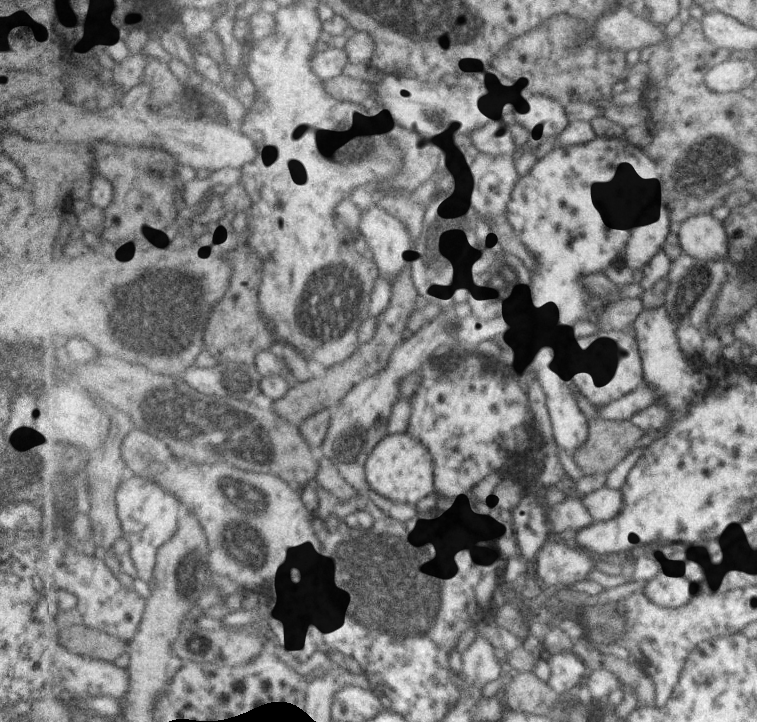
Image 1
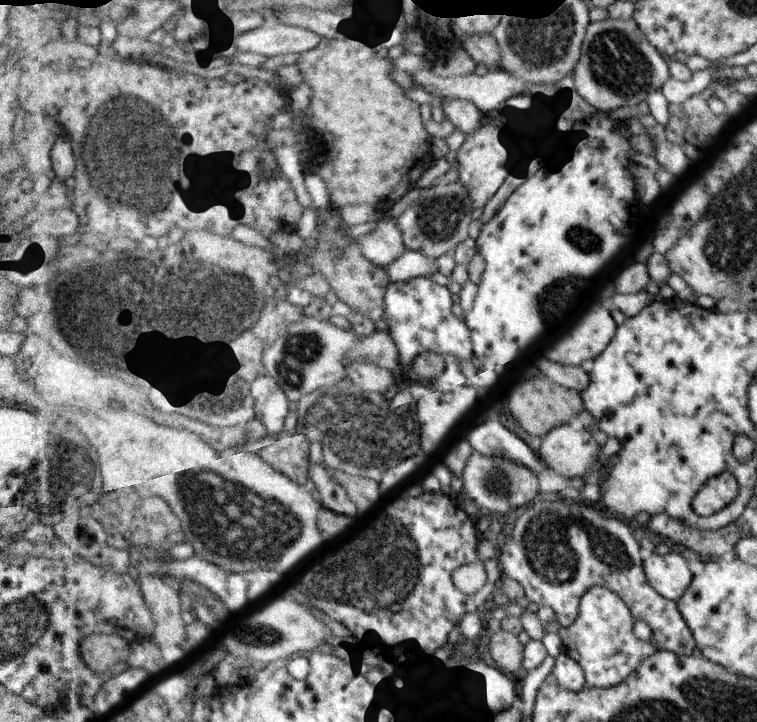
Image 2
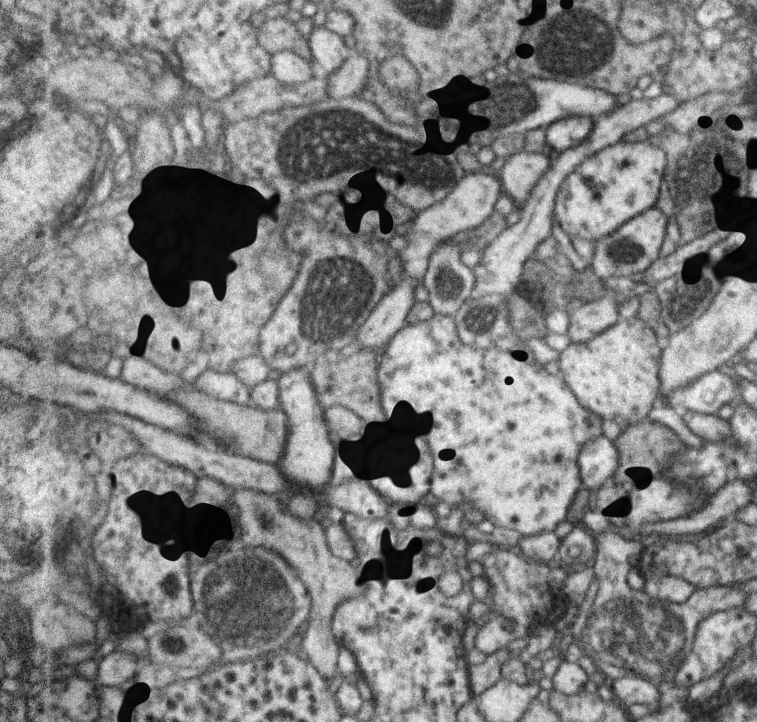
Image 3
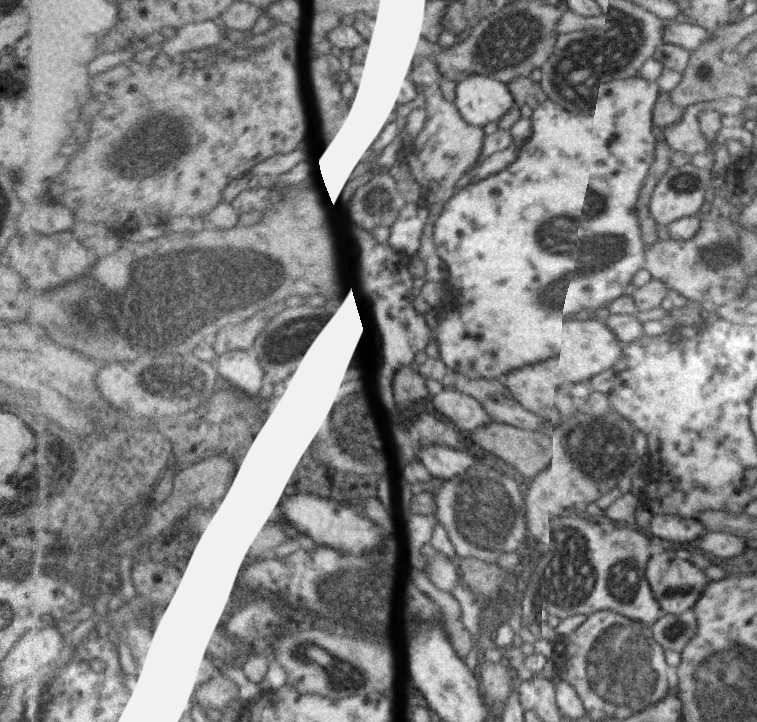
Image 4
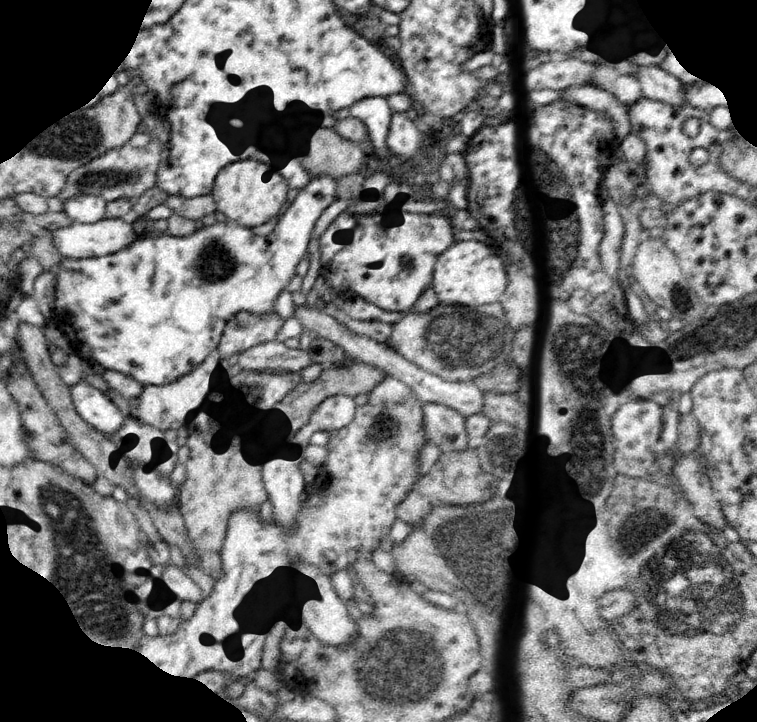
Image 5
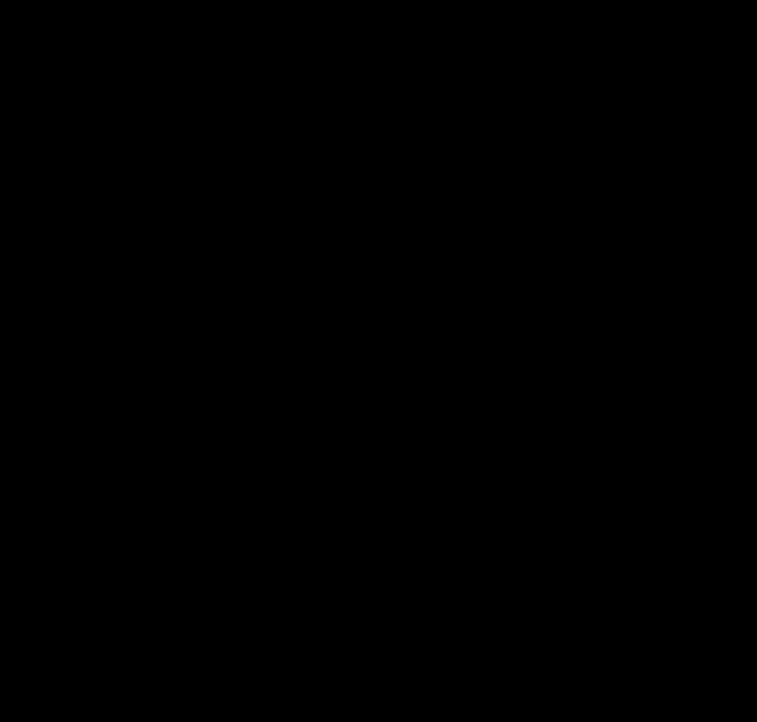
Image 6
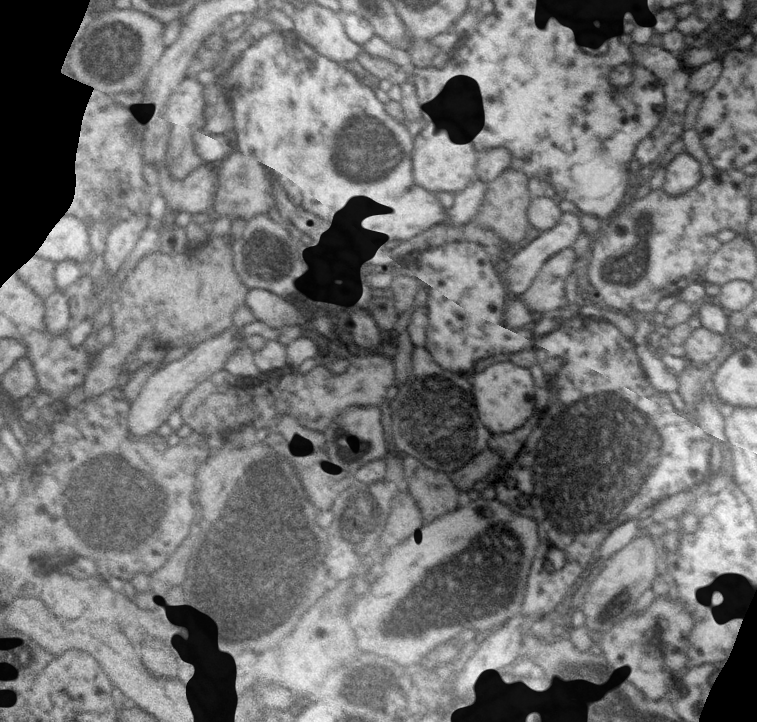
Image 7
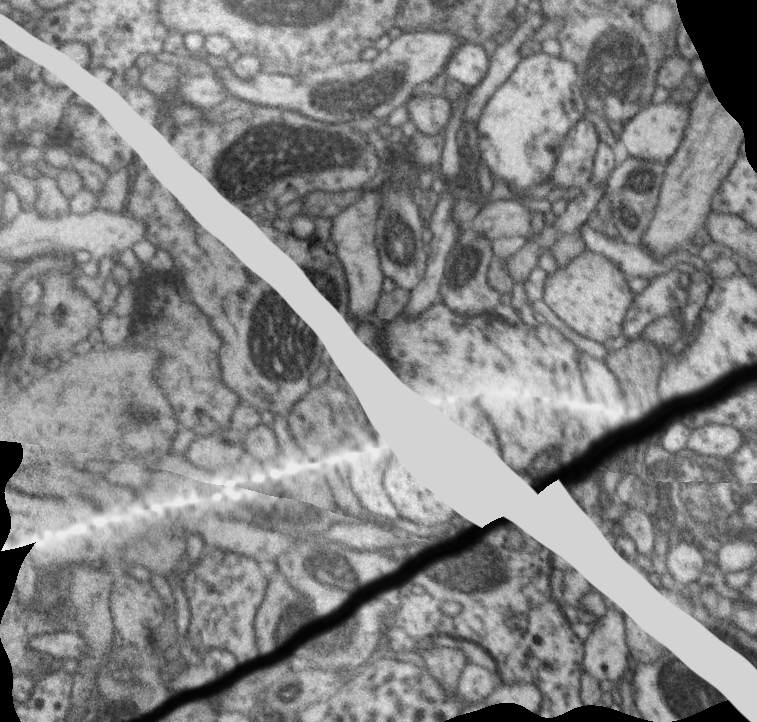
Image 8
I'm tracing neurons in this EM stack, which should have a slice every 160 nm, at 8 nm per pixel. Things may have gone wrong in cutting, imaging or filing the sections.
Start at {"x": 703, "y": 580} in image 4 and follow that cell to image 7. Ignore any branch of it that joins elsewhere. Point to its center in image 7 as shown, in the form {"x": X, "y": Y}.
{"x": 684, "y": 171}

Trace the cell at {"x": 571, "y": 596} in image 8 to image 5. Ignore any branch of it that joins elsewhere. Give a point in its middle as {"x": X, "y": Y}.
{"x": 558, "y": 73}

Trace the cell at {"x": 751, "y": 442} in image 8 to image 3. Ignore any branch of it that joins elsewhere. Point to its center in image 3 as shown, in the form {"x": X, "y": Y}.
{"x": 720, "y": 638}

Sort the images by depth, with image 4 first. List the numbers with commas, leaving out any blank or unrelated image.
4, 2, 7, 5, 1, 8, 3

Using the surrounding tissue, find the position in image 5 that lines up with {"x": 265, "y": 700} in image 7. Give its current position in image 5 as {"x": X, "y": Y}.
{"x": 589, "y": 628}

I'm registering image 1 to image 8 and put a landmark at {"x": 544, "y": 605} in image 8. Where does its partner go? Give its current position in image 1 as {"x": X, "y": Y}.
{"x": 447, "y": 652}

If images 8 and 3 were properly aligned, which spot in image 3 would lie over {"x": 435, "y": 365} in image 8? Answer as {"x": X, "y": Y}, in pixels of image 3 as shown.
{"x": 428, "y": 389}

